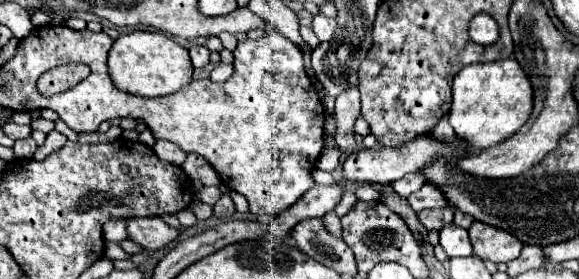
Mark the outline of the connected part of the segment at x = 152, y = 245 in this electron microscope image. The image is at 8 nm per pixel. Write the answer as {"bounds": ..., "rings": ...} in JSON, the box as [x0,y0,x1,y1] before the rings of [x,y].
{"bounds":[128,217,180,249],"rings":[[[142,217],[128,219],[128,235],[132,241],[144,249],[162,249],[174,241],[180,231],[166,225],[161,217]]]}

